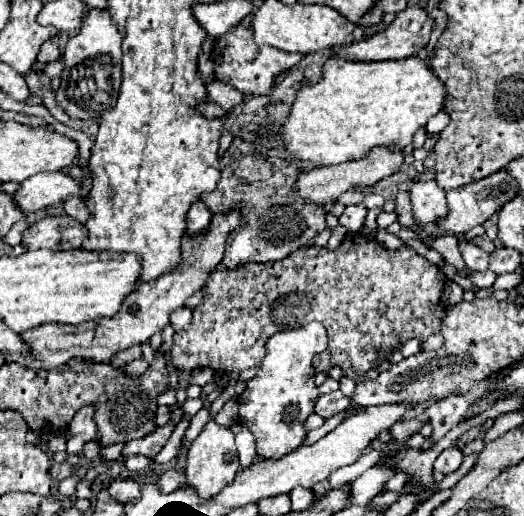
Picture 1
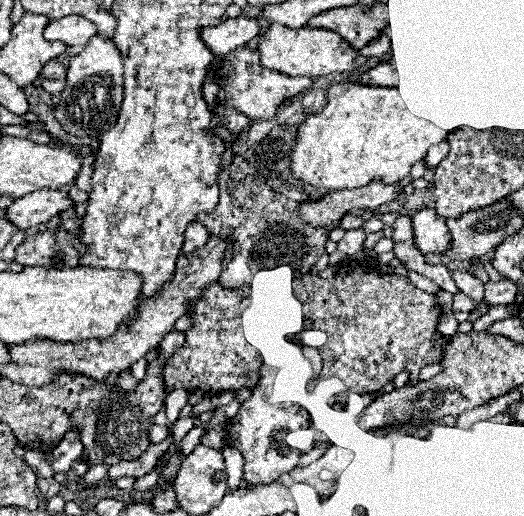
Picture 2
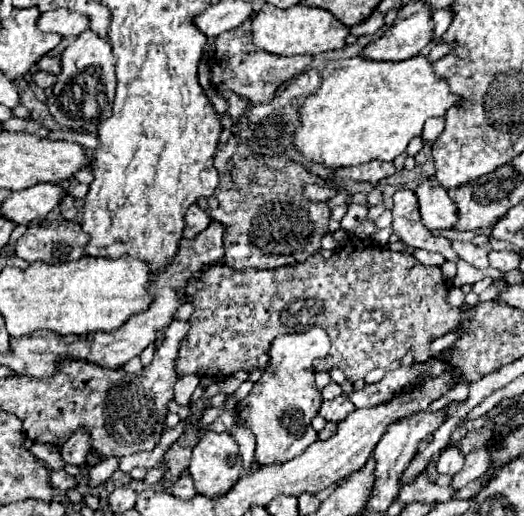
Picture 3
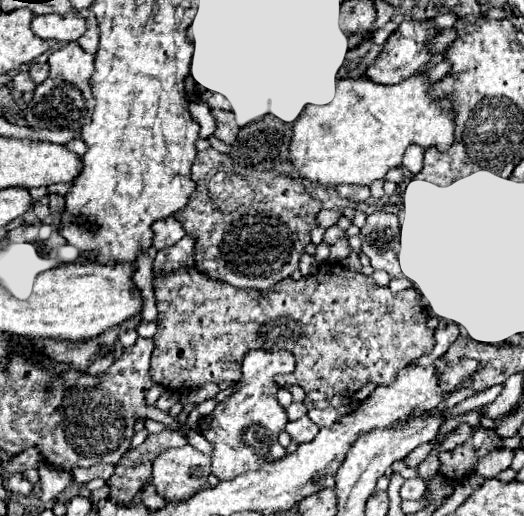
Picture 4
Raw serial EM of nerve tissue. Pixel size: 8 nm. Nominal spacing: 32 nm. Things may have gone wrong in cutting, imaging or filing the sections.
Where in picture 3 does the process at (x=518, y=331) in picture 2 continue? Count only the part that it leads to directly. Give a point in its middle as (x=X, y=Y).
(x=519, y=296)

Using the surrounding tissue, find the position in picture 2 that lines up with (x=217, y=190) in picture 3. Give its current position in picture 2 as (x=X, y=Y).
(x=217, y=206)

